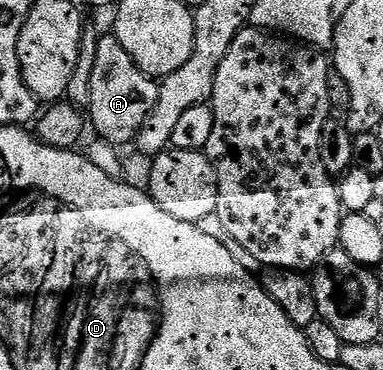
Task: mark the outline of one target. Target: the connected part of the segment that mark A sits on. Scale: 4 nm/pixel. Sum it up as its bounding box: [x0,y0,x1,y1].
[88,34,158,146]

